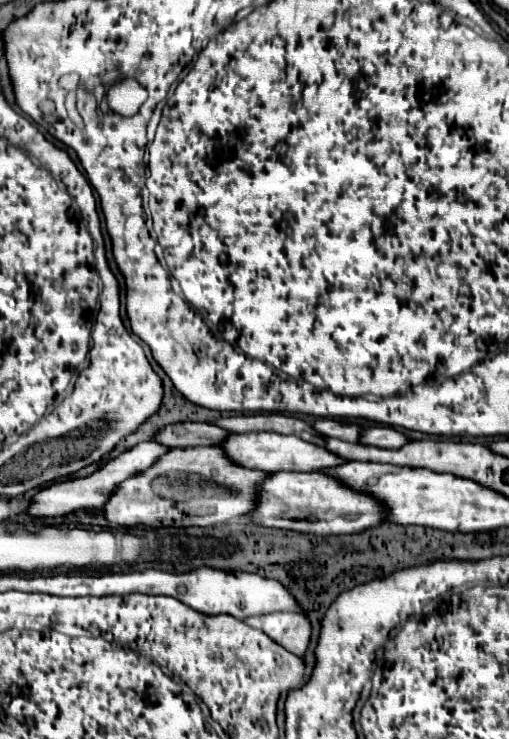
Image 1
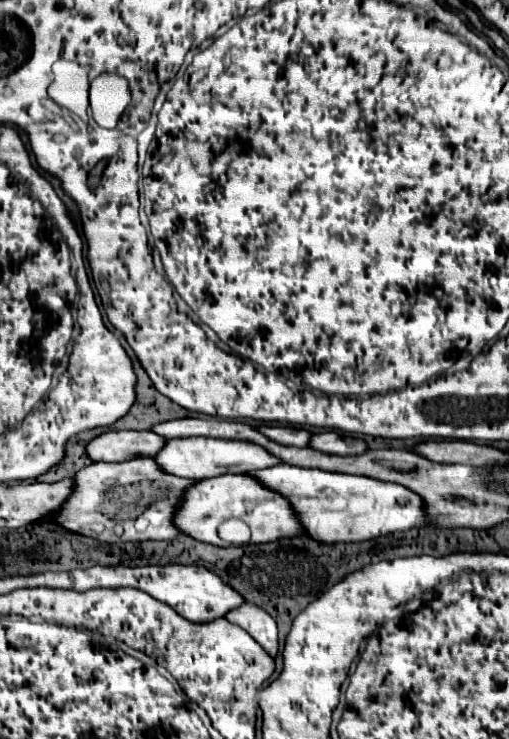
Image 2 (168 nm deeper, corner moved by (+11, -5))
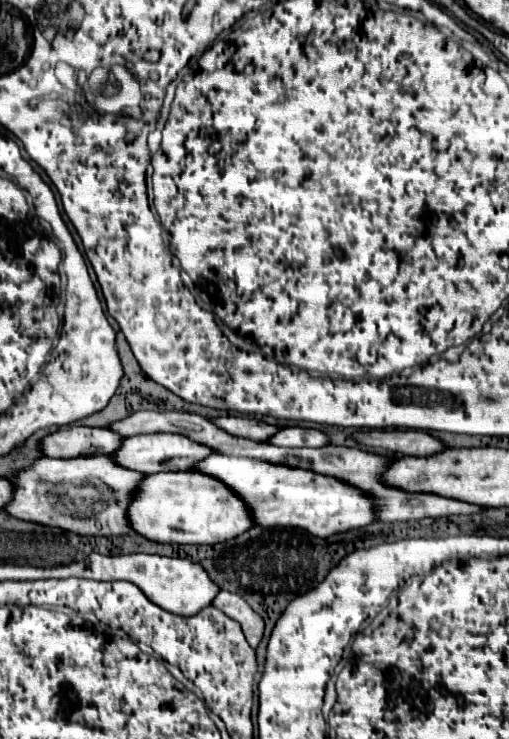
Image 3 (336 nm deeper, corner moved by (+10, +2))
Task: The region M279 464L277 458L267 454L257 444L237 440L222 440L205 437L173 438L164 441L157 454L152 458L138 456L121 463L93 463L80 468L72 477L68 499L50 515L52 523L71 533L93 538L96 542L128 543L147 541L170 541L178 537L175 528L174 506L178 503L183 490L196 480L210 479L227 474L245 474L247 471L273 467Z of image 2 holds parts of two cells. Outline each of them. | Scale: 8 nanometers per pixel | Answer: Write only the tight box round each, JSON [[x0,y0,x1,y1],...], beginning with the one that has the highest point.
[[152,437,279,480],[50,456,196,543]]

